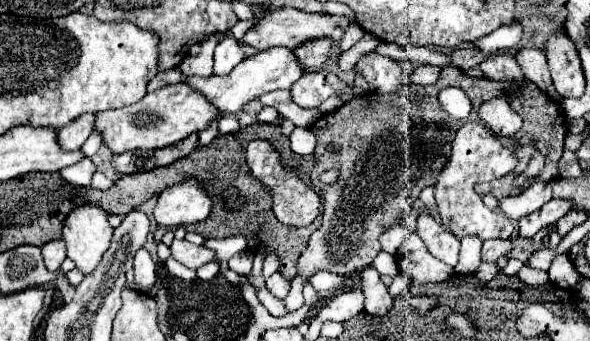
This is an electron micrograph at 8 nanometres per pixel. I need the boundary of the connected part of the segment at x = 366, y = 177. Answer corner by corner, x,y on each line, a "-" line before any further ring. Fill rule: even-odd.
450,65
444,67
438,81
430,85
432,103
422,105
412,113
412,119
406,117
404,121
390,113
392,95
364,93
310,125
310,131
318,139
314,149
314,157
318,159
312,167
312,179
316,179
316,189
322,193
324,221
310,235
308,247
298,261
298,273
308,279
320,269
338,269
340,275
352,275
356,269
362,271
382,249
378,237
392,223
402,219
404,209
414,205
424,187
436,185
436,179
448,161
452,139
464,123
448,117
440,107
438,93
446,87
462,89
472,105
482,105
500,89
492,79
470,77
462,69
-
326,143
336,143
340,155
328,153
-
332,167
340,169
340,179
334,185
320,183
318,175

